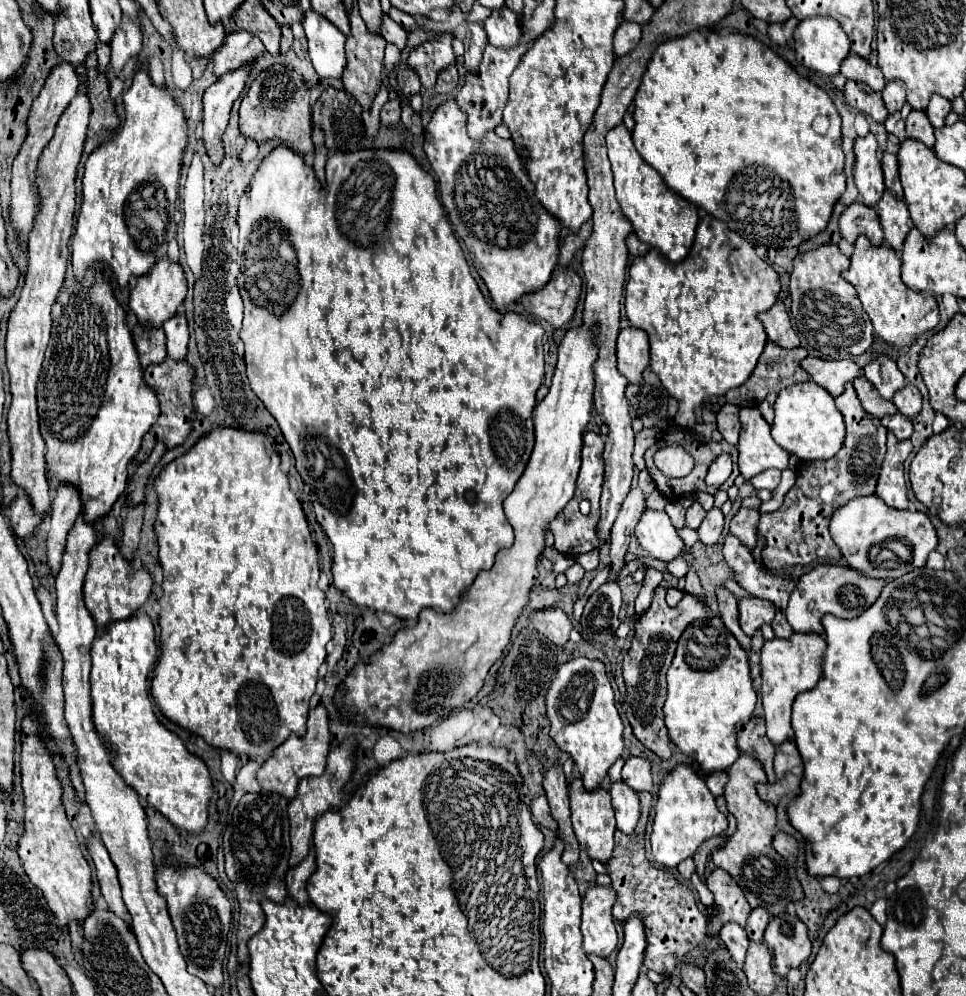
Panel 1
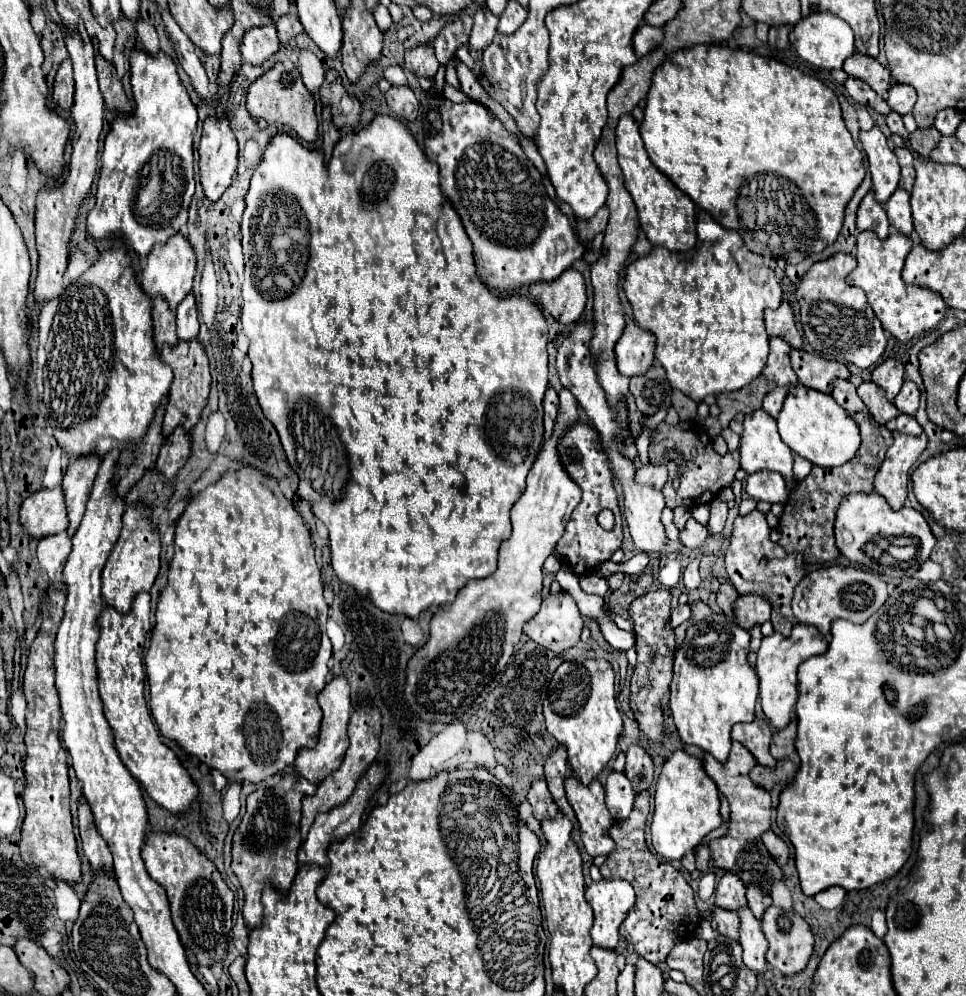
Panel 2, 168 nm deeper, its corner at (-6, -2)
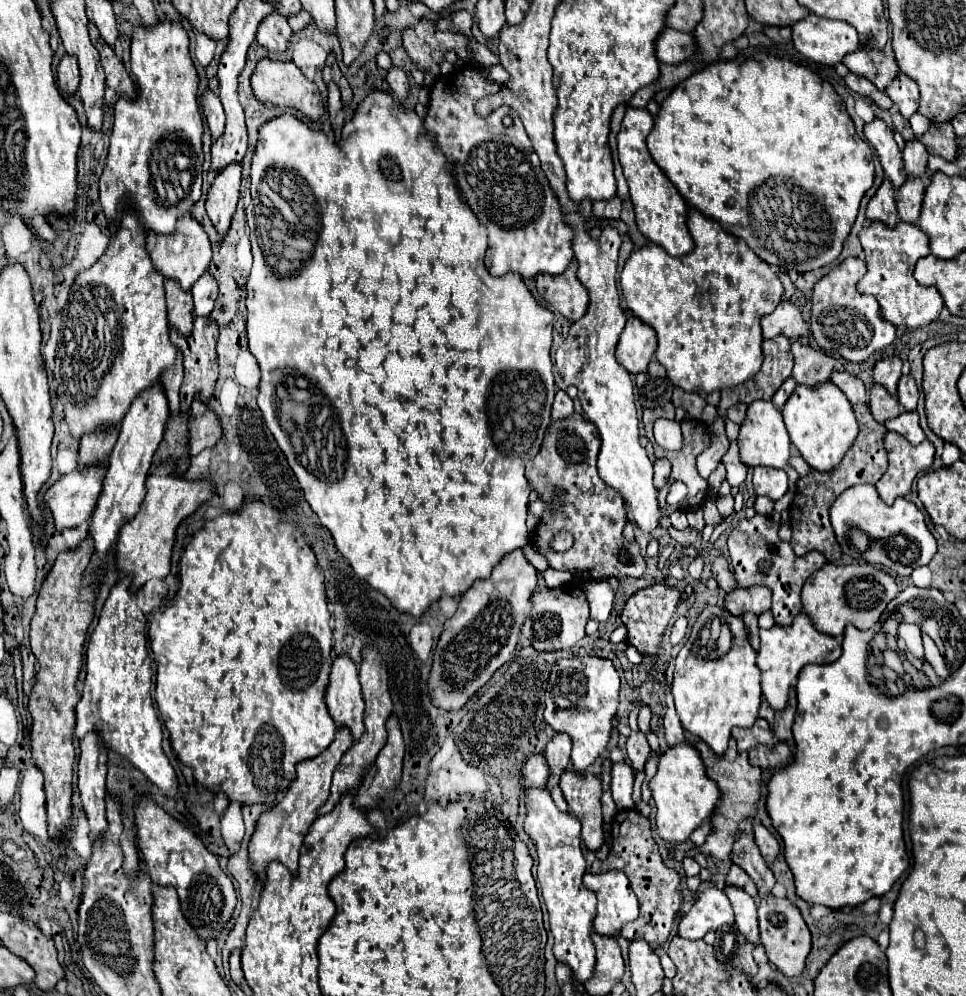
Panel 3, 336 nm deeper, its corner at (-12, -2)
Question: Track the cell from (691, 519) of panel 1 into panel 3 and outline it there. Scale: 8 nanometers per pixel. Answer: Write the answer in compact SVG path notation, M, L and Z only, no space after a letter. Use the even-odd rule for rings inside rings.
M668 528L668 534L672 540L676 540L682 546L690 546L696 544L696 540L700 538L700 534L694 528L686 528L686 530L676 530L676 528Z

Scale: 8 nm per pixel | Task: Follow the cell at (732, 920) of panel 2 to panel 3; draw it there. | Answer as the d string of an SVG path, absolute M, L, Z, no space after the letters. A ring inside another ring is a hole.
M708 888L698 894L690 912L682 916L678 934L688 940L698 940L708 930L718 930L724 924L728 924L728 926L734 924L730 900L726 898L726 894L722 890Z

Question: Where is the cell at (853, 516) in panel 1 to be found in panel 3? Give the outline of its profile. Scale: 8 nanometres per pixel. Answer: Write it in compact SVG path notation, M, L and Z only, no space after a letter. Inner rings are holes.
M858 484L858 486L846 490L844 494L840 494L830 508L830 524L834 528L836 540L844 554L848 554L852 558L864 558L866 562L882 564L884 570L894 572L896 576L910 576L914 568L928 564L932 560L932 556L936 554L936 540L930 534L930 530L926 528L924 514L914 506L914 502L900 496L894 500L892 506L886 506L878 498L878 492L872 484ZM900 536L904 536L906 540L916 544L918 556L912 562L902 564L898 560L892 560L886 550L888 540L900 538Z

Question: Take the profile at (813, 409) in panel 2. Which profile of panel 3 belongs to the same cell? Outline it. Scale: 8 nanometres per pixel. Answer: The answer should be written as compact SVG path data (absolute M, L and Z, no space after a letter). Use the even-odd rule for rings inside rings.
M822 382L820 386L796 386L782 408L782 416L792 444L800 450L802 458L820 472L830 472L838 466L838 460L842 460L858 434L854 410L846 394L832 382Z

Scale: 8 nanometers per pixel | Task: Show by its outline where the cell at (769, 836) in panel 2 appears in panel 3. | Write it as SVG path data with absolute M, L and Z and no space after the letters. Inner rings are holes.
M754 822L754 838L756 838L756 844L760 848L760 854L766 862L774 862L778 852L780 852L780 844L778 840L760 824L760 822Z

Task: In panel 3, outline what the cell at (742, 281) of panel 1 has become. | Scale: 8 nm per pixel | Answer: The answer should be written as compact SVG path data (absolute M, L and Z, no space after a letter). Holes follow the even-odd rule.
M688 210L688 230L694 240L694 250L684 256L670 256L662 246L648 242L634 250L620 274L622 296L636 318L656 330L658 350L656 358L666 368L674 386L686 392L714 392L738 386L760 370L762 366L762 328L760 318L770 314L782 300L782 282L776 272L766 266L742 238L724 232L718 222L706 218L698 210Z

